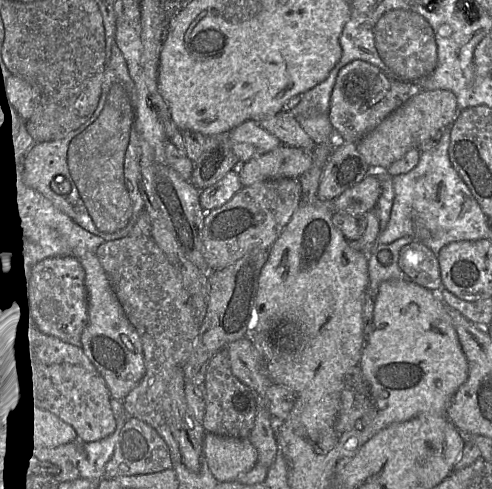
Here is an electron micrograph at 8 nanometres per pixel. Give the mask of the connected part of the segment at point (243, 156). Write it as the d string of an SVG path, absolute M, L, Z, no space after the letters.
M253 120L245 121L233 128L228 135L231 149L240 164L282 145L277 137Z

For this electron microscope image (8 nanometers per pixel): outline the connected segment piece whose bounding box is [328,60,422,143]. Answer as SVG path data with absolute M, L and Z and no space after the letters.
M354 60L348 63L336 77L328 112L337 142L357 143L420 91L420 87L413 83L389 78L380 68L369 62Z

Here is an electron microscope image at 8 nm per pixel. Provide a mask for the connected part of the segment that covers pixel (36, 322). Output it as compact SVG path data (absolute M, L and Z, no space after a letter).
M63 257L45 260L30 280L26 311L31 320L31 328L37 333L81 347L81 335L88 322L88 296L85 271L78 259Z

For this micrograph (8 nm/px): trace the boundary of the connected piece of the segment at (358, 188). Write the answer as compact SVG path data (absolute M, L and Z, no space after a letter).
M369 174L329 202L329 205L333 212L349 214L358 219L376 207L380 194L380 180Z

